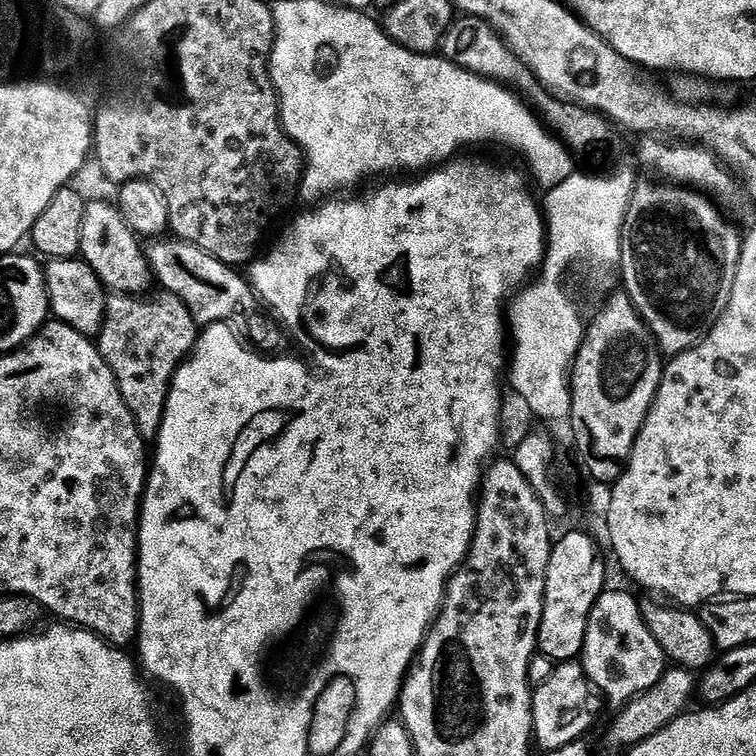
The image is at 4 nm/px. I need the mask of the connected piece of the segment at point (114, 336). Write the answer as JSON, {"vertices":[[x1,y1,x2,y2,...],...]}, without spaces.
{"vertices":[[163,290,145,298,143,295,109,295,108,308,104,312,104,325,98,333,98,347,102,358,110,366,114,378,118,382,118,390,138,426,140,435,145,441,155,441,160,435,162,418,166,410,168,392,172,389,172,380,180,365,187,360,194,350,198,335,198,325,190,310,178,297]]}

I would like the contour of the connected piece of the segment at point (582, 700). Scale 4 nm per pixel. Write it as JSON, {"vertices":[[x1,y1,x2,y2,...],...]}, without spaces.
{"vertices":[[575,659,557,663,550,678,535,685,532,694,532,735,535,747,540,747,544,754,550,754,554,750,562,750,562,746,570,746,575,740,584,740,596,720,599,703,598,693,592,687,583,663]]}

